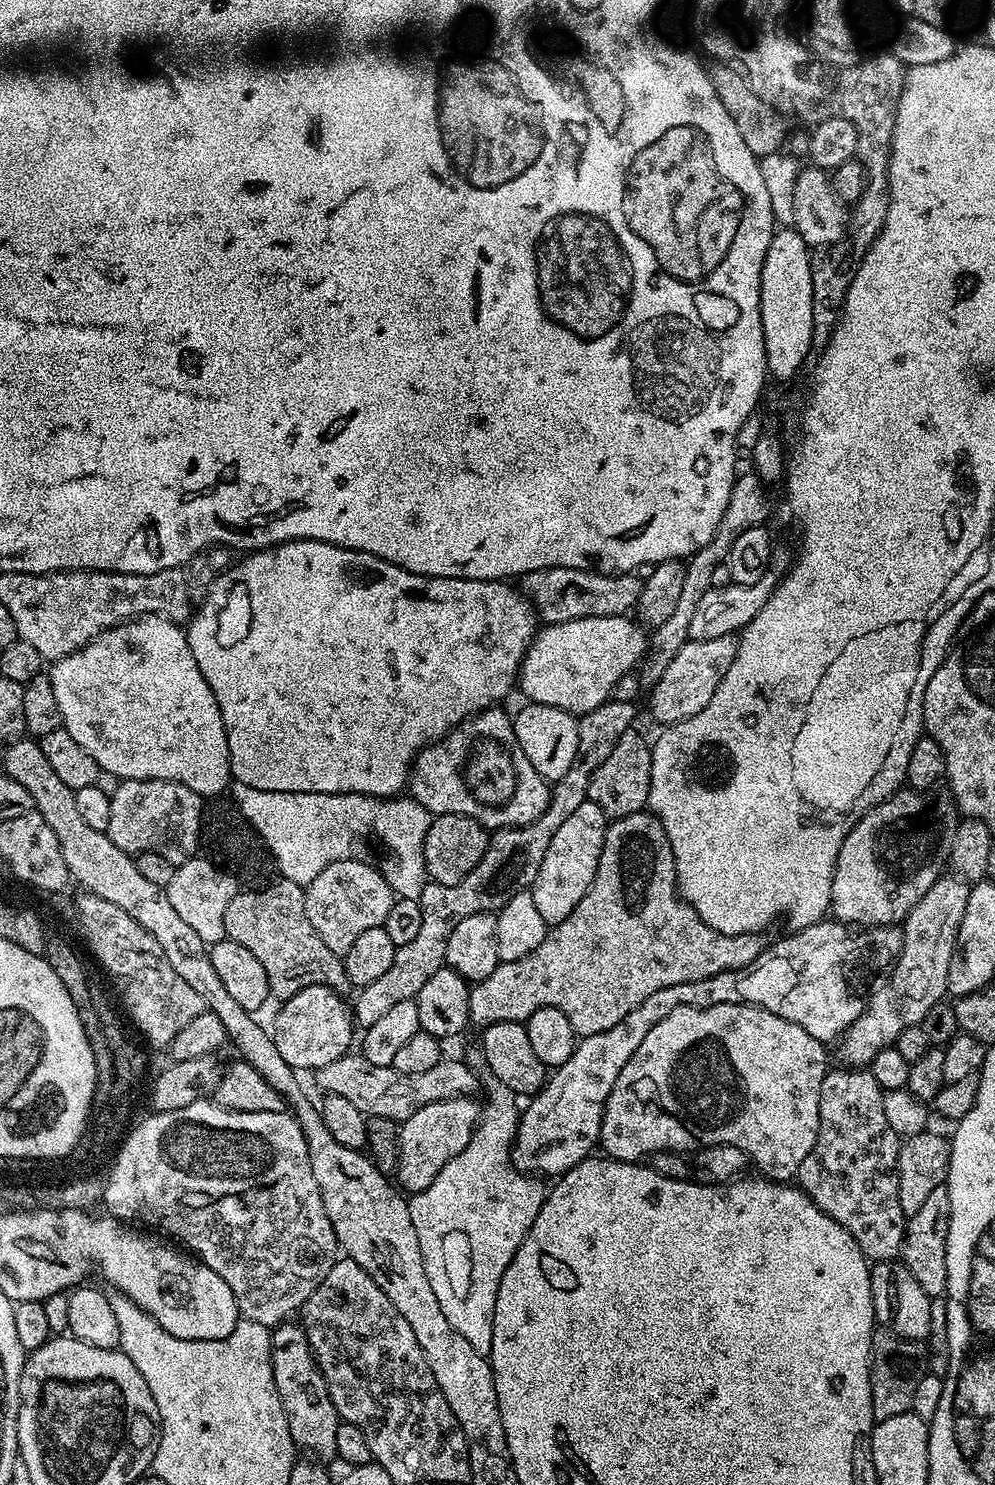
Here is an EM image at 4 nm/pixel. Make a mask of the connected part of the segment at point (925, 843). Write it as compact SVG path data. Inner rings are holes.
M916 790L895 792L880 804L875 804L857 824L853 824L838 850L838 862L832 879L830 912L839 923L849 926L899 925L920 901L922 894L926 894L926 890L930 890L930 886L940 879L952 855L956 825L961 819L956 801L947 791L940 791L931 794L921 794Z

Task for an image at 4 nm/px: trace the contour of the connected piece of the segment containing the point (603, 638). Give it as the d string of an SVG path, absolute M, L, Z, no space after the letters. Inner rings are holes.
M627 615L591 616L561 624L544 624L532 637L528 653L520 663L519 691L524 691L531 703L558 706L573 714L583 714L607 704L619 681L643 661L650 648L645 629L639 623L631 624L628 619Z

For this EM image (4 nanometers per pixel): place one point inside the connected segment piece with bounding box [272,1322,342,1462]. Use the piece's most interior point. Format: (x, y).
(312, 1417)

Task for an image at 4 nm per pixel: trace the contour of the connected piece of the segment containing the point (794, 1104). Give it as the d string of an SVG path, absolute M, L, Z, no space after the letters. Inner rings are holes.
M709 1004L699 1008L682 1006L670 1010L646 1038L642 1038L642 1046L634 1050L630 1062L622 1066L622 1074L618 1074L618 1082L614 1082L614 1090L610 1090L608 1101L604 1107L602 1118L602 1130L600 1131L599 1147L604 1148L603 1155L614 1160L627 1160L640 1162L648 1158L654 1151L672 1151L681 1154L692 1154L710 1144L725 1144L726 1146L738 1146L748 1156L753 1165L761 1168L767 1179L777 1182L788 1182L795 1177L796 1172L802 1166L802 1158L810 1154L814 1142L818 1138L818 1126L820 1125L820 1091L824 1075L830 1071L828 1056L824 1053L825 1045L814 1039L802 1026L782 1018L776 1012L771 1012L754 1004Z

